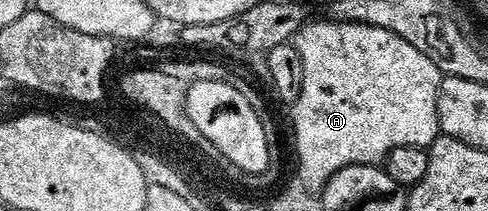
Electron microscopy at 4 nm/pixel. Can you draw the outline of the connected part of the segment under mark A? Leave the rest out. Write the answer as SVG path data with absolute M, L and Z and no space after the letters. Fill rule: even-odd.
M326 22L327 24L308 23L306 28L301 29L293 43L296 50L301 54L301 63L305 65L305 86L301 88L301 98L293 106L295 112L295 148L299 151L298 175L310 185L312 189L322 189L342 168L348 168L354 164L382 165L387 156L393 150L401 146L417 146L418 148L430 149L431 145L439 139L439 115L437 114L437 98L439 97L439 87L444 77L441 75L437 65L421 50L409 46L405 38L397 38L397 34L389 34L389 30L381 30L373 26L364 24L337 24Z

